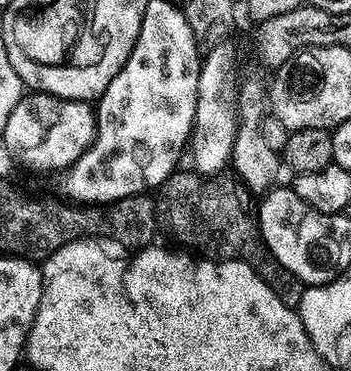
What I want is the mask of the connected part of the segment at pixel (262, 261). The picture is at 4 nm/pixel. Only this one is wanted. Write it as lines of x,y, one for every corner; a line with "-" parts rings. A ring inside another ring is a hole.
182,168
171,174
170,179
160,187
160,195
162,194
163,200
166,201
166,210
164,206
165,225
167,222
171,232
186,245
183,247
195,255
224,262
247,262
258,272
258,275
265,278
266,283
276,292
276,296
280,296
280,300
284,300
286,306
298,307
302,299
303,287
286,273
285,268
266,249
266,243
262,240
262,232
258,229
258,219
252,202
250,206
251,191
237,180
231,180
231,182
203,180
197,173
187,170

